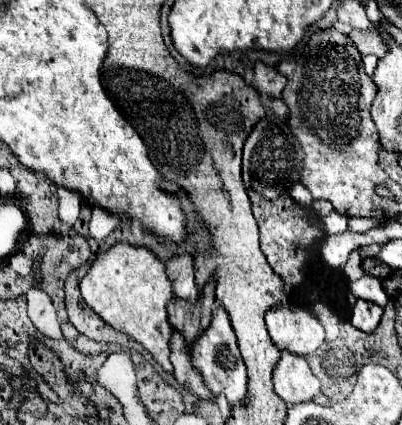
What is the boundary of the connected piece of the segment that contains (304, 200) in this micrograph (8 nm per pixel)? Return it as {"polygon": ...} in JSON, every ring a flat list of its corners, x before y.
{"polygon":[[297,182,297,184,293,184,293,188,291,188,291,198,299,204,299,206,311,206,311,202,313,202,313,198,311,198,311,194,309,194,309,190,301,184,301,182]]}

